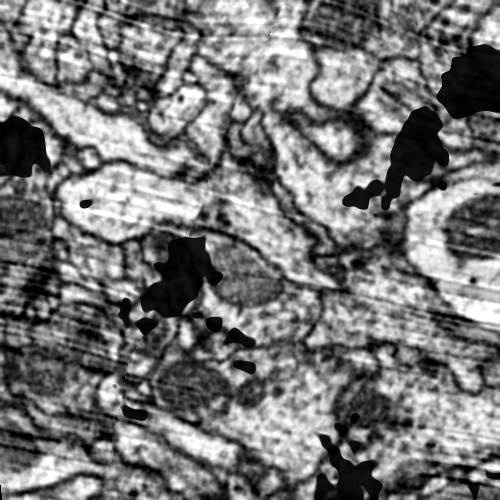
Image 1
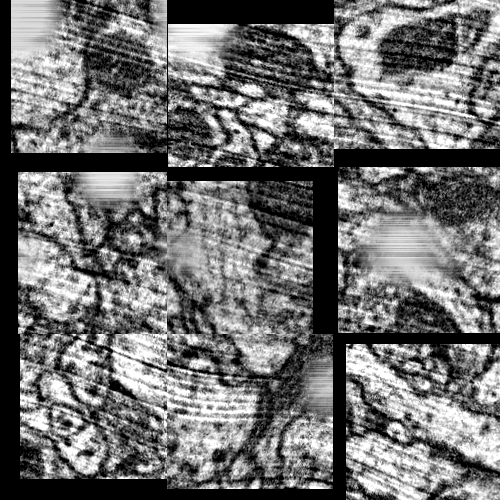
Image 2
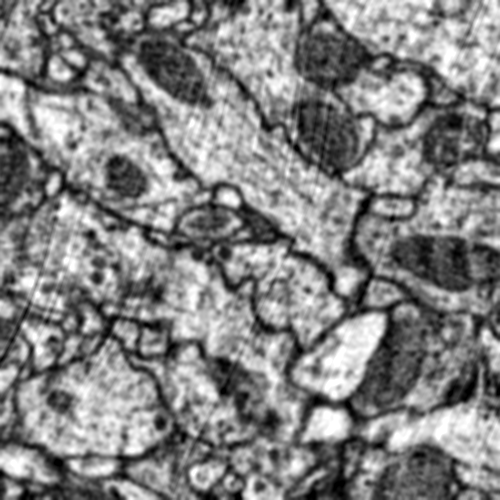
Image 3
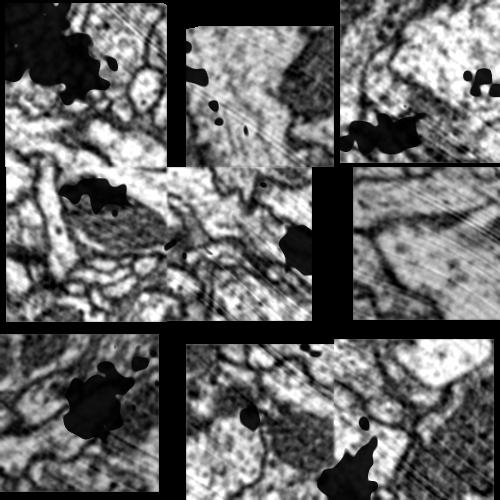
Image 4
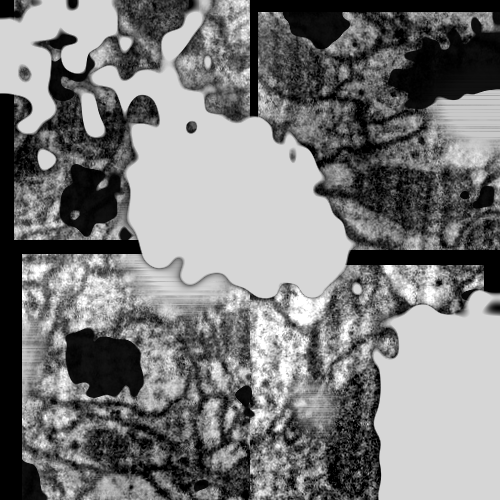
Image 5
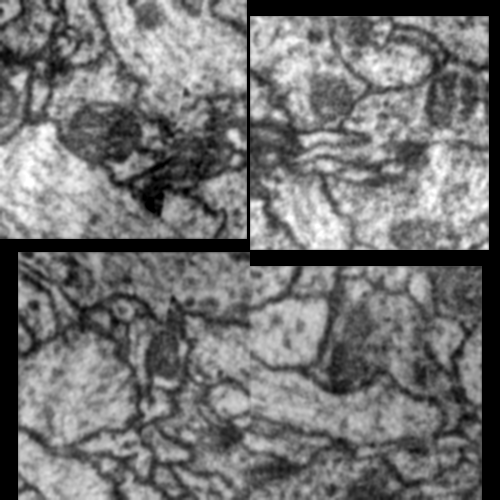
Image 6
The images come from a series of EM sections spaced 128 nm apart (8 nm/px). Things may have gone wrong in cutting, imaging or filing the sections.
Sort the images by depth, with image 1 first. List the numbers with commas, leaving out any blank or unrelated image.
1, 2, 4, 5, 3, 6

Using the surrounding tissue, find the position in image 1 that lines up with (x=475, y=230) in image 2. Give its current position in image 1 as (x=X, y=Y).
(x=217, y=419)

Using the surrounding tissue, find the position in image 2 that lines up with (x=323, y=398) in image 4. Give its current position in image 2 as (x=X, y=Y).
(x=129, y=11)

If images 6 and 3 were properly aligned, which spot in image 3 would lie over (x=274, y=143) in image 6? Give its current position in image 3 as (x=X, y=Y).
(x=298, y=187)

